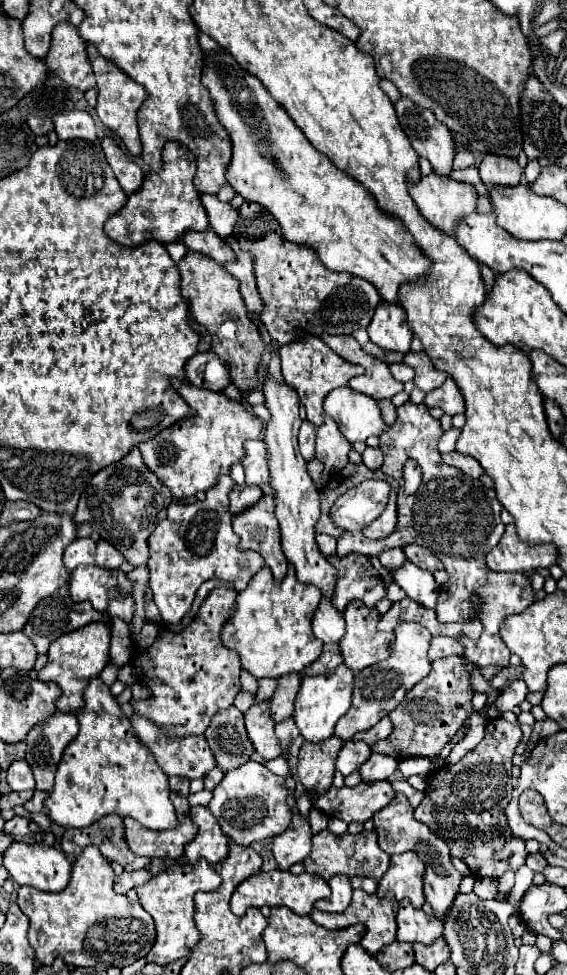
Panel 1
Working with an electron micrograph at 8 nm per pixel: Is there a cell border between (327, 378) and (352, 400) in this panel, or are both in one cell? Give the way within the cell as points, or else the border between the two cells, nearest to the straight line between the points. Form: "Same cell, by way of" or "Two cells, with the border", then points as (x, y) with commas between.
Two cells, with the border (325, 415), (325, 411), (323, 408), (325, 398), (334, 389), (337, 389), (338, 387), (347, 386)

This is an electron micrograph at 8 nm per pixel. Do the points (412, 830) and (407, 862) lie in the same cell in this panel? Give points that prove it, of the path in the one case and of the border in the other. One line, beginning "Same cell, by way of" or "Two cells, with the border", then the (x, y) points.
Two cells, with the border (390, 856), (402, 854), (406, 851), (415, 851), (418, 854), (418, 857), (424, 862), (425, 867), (423, 876), (423, 892), (426, 898), (426, 902)

